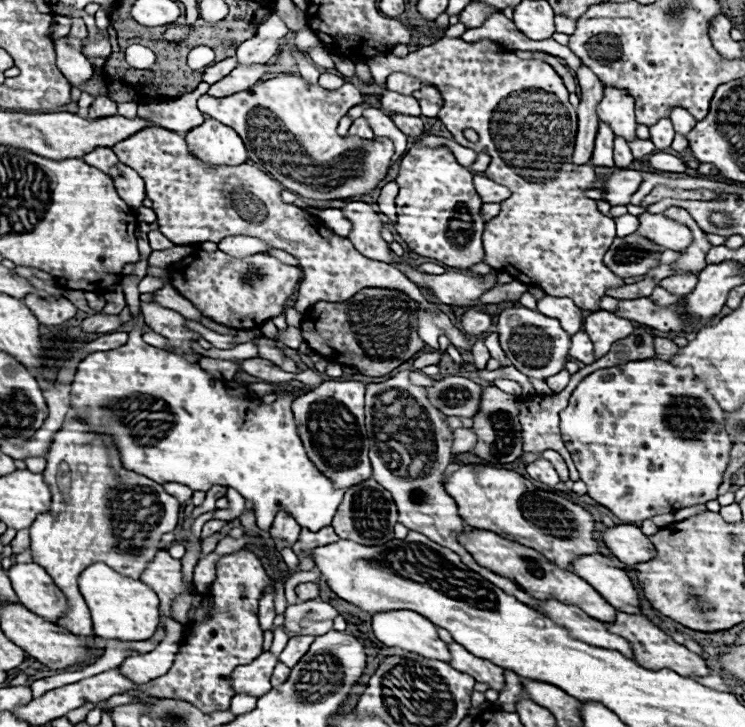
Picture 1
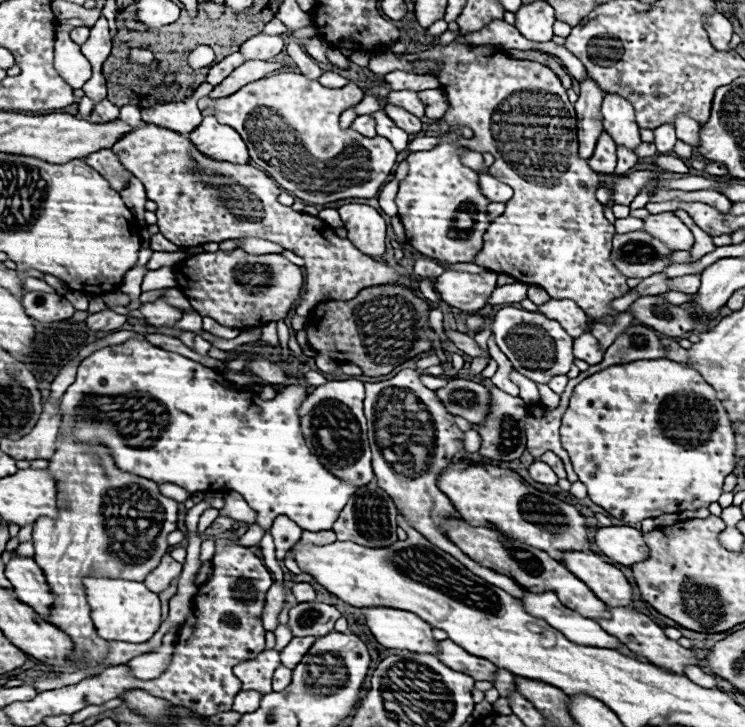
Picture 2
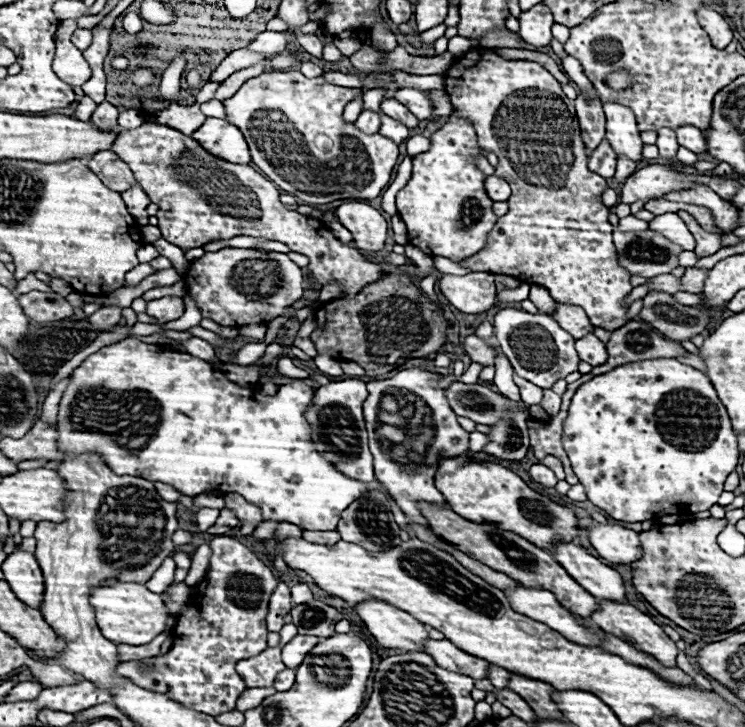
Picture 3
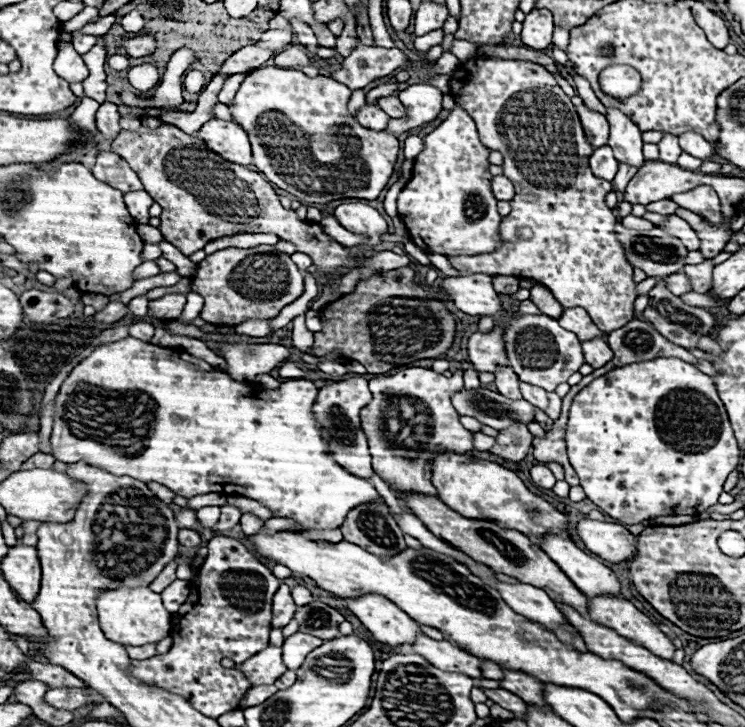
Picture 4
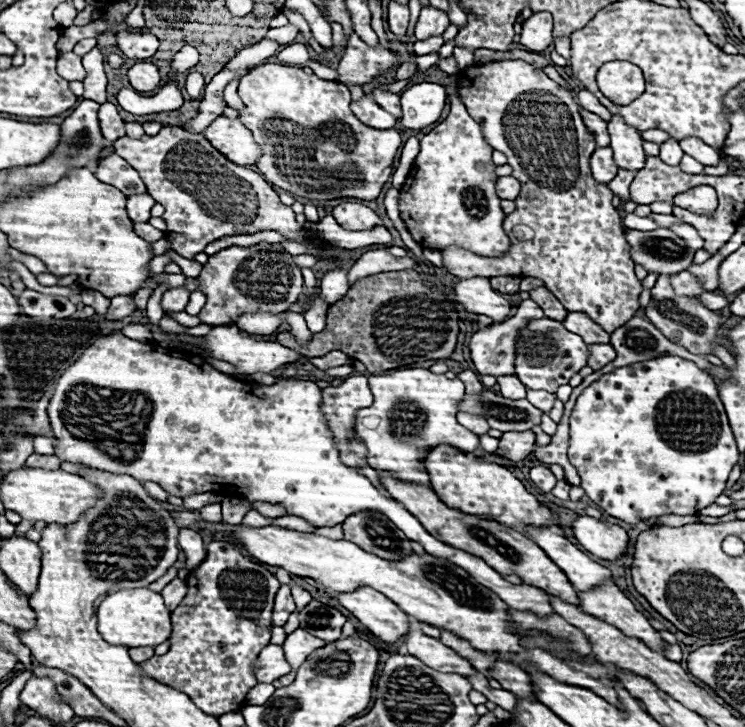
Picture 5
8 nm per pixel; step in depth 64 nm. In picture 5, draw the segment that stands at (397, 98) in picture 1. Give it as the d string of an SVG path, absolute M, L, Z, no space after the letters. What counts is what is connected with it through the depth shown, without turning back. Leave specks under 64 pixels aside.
M422 82L412 84L402 92L402 126L410 130L422 130L424 126L436 122L444 108L446 92L440 84Z

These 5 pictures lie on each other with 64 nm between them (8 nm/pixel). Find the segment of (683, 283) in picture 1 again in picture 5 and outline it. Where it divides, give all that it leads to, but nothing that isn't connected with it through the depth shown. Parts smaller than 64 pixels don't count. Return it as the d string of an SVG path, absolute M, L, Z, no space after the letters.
M722 250L716 256L708 258L708 262L704 262L700 266L694 266L694 264L688 266L688 272L696 274L696 278L700 278L700 286L704 286L706 292L712 292L718 288L718 272L716 270L718 270L720 262L722 262Z

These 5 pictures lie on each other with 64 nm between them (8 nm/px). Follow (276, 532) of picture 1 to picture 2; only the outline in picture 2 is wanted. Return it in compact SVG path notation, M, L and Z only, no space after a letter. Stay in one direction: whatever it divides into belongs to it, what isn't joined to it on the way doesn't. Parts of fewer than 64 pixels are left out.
M280 516L274 520L270 534L274 536L274 542L276 542L276 558L278 562L282 562L284 554L300 540L302 528L296 526L288 516Z

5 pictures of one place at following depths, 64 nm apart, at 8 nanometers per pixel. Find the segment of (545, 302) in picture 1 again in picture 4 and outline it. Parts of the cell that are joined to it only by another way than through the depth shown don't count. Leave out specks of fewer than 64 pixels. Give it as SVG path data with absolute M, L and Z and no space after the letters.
M572 308L572 310L564 310L564 314L558 318L560 326L564 326L566 330L574 332L582 342L584 340L592 340L592 338L602 338L602 330L596 328L596 324L588 318L586 310L580 308Z

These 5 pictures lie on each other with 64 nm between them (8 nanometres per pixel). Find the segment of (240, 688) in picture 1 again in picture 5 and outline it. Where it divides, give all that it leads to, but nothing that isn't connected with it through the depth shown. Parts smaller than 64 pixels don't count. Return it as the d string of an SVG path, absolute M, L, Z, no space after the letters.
M268 644L260 656L256 658L256 666L254 666L254 674L256 674L256 680L258 682L274 682L276 678L280 678L282 674L288 674L290 664L286 662L284 658L284 652L282 652L282 646L274 646L274 644Z

